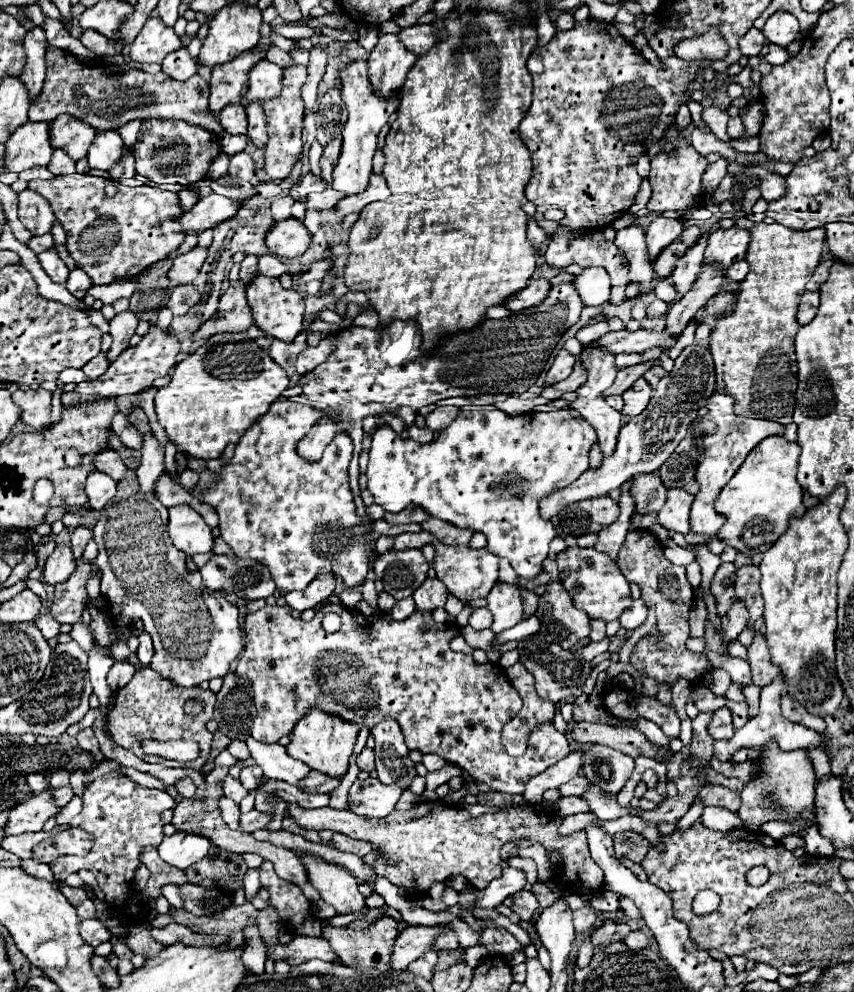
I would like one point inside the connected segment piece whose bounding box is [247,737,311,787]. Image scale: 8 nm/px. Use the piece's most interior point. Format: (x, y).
(273, 759)

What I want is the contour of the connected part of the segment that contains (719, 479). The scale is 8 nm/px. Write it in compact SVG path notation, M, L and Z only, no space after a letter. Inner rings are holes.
M713 395L707 403L709 413L705 417L697 417L699 425L695 429L695 433L701 435L699 439L699 449L701 449L701 457L699 457L699 465L697 465L697 473L695 479L699 483L699 493L695 495L693 507L691 507L691 531L705 535L705 537L717 537L721 525L725 525L725 517L721 517L721 513L715 511L715 499L719 497L721 489L729 483L729 479L735 475L735 471L739 469L739 465L745 461L745 457L749 455L749 451L765 437L769 435L781 435L783 433L783 425L767 421L767 419L741 419L733 413L733 399L729 395Z

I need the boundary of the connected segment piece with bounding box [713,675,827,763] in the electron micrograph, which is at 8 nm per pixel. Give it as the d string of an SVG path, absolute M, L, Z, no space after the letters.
M779 675L771 685L763 687L761 689L761 707L759 707L759 713L749 719L743 727L735 729L735 735L727 741L713 741L713 757L721 763L725 761L731 761L733 753L741 747L763 747L767 743L777 743L781 751L795 751L795 749L817 749L817 747L823 747L827 749L827 741L821 733L805 727L805 725L799 725L799 723L793 723L793 721L787 721L781 713L781 707L779 707L779 699L781 699L781 693L783 693L783 687L785 687L785 681L783 681L783 675Z

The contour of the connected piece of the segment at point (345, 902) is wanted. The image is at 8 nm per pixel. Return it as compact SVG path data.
M299 853L299 857L305 863L311 885L321 893L323 901L335 907L337 915L361 913L365 909L365 897L357 889L357 879L349 875L347 869L313 855Z

